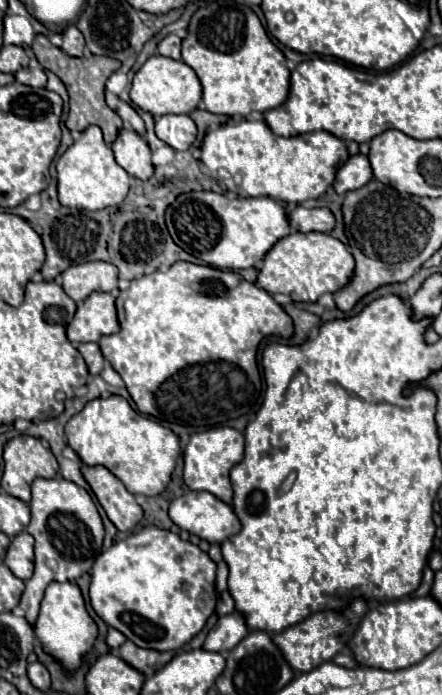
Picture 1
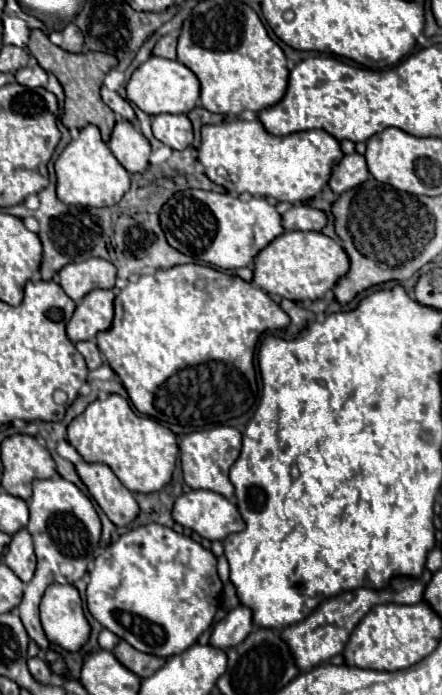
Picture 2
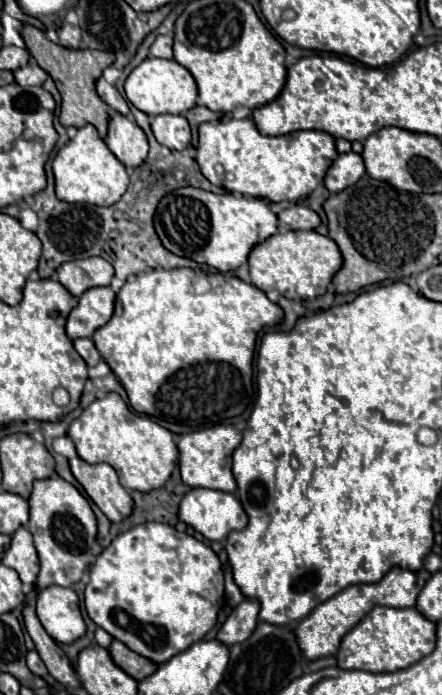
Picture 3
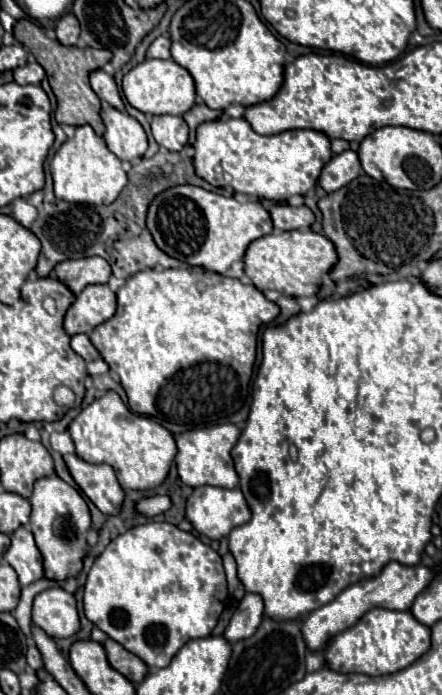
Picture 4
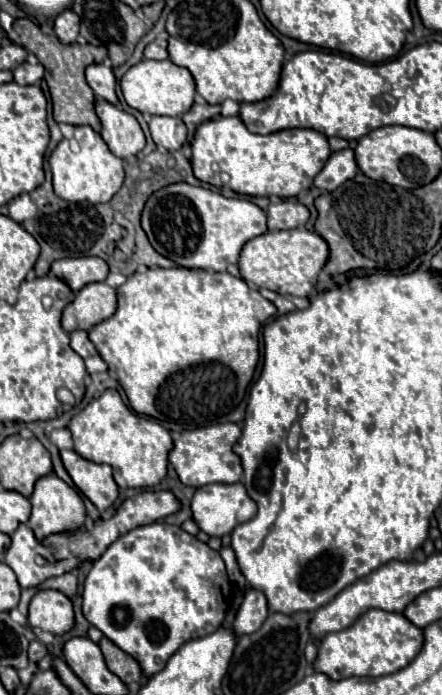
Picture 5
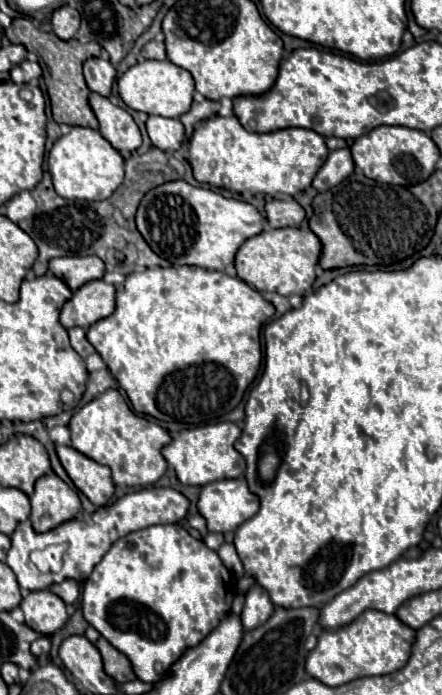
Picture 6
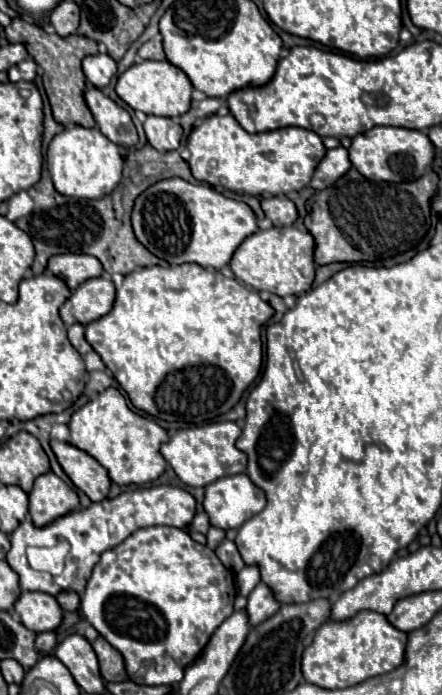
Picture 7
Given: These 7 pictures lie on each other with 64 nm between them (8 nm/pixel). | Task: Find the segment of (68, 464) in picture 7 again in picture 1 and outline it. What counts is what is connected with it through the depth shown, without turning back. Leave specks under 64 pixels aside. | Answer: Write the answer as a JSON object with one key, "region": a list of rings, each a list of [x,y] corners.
{"region":[[[82,466],[82,474],[102,504],[106,516],[120,532],[132,530],[144,516],[140,504],[134,500],[124,484],[104,466]]]}

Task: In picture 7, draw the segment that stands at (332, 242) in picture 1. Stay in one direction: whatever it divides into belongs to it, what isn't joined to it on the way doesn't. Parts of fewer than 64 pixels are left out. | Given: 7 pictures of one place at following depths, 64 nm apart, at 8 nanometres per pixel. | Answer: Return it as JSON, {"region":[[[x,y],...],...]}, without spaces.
{"region":[[[294,226],[260,230],[248,236],[232,256],[234,276],[254,290],[268,290],[278,296],[308,292],[314,282],[314,238]]]}

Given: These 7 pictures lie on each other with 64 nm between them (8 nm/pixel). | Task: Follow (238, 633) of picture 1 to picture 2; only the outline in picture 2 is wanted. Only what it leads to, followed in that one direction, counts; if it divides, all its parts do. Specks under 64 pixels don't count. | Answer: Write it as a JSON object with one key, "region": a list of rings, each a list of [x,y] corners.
{"region":[[[238,606],[234,610],[230,610],[212,630],[210,642],[214,648],[220,650],[228,650],[234,648],[236,644],[240,644],[240,640],[244,640],[244,636],[248,636],[248,632],[252,630],[252,612],[246,606]]]}

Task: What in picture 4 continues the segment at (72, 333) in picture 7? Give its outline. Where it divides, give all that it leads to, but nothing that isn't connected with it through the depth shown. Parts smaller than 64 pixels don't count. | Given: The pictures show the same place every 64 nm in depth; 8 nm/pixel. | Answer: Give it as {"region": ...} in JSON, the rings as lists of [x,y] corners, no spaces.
{"region":[[[76,334],[72,336],[72,348],[76,354],[80,354],[86,362],[92,362],[98,358],[98,350],[92,346],[90,338],[86,334]]]}

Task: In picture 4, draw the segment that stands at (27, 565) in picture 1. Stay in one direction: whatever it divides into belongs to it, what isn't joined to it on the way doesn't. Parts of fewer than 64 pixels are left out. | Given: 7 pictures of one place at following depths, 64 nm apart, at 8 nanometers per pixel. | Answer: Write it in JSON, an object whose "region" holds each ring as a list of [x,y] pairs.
{"region":[[[20,526],[12,534],[12,544],[4,554],[4,560],[16,570],[20,584],[28,586],[40,578],[44,578],[42,570],[42,556],[34,546],[34,536],[28,528]]]}

